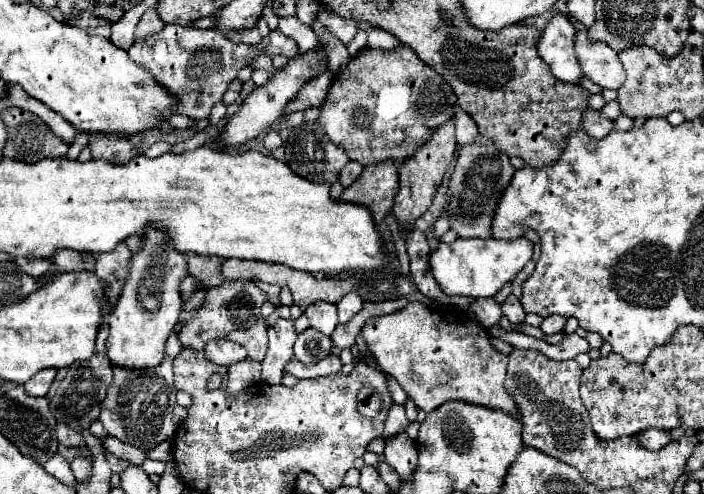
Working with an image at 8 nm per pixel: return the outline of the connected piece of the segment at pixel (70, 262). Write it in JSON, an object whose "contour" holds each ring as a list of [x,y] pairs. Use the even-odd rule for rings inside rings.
{"contour":[[[58,250],[54,254],[54,264],[58,268],[62,268],[62,272],[80,272],[80,270],[84,270],[80,252],[74,252],[74,250]]]}

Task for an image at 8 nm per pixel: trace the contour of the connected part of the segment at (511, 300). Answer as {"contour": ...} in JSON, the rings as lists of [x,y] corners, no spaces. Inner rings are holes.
{"contour":[[[510,294],[508,300],[502,304],[502,316],[506,316],[510,320],[510,324],[514,324],[514,326],[524,322],[524,316],[526,316],[524,308],[522,308],[520,300],[514,294]]]}

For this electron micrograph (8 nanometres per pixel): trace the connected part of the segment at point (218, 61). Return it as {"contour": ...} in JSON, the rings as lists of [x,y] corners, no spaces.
{"contour":[[[166,24],[164,30],[156,36],[146,36],[136,40],[128,56],[132,62],[144,66],[164,88],[168,88],[176,98],[180,100],[176,104],[176,114],[186,114],[192,120],[202,120],[210,116],[210,110],[214,104],[218,104],[228,90],[228,84],[236,78],[238,70],[252,64],[256,56],[268,54],[268,56],[286,56],[298,52],[298,46],[292,38],[284,36],[280,30],[270,32],[258,46],[246,46],[246,44],[234,44],[226,36],[222,36],[218,30],[198,30],[198,28]]]}

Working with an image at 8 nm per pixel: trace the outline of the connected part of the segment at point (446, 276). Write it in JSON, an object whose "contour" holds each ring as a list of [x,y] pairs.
{"contour":[[[458,238],[452,244],[440,244],[436,252],[430,254],[430,270],[440,284],[442,292],[448,296],[468,296],[468,298],[490,298],[506,282],[526,266],[532,258],[532,242],[526,238],[516,240],[480,240],[480,238]]]}

